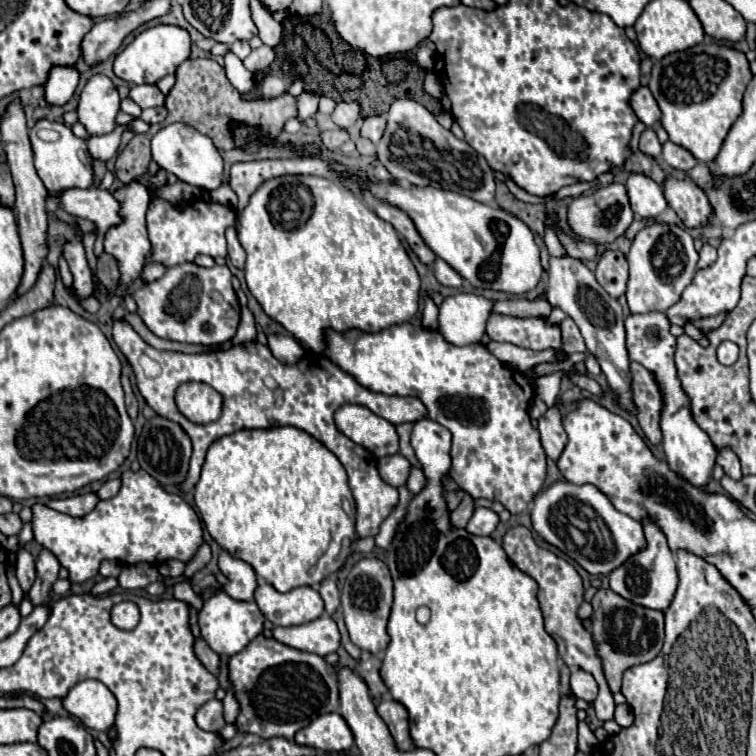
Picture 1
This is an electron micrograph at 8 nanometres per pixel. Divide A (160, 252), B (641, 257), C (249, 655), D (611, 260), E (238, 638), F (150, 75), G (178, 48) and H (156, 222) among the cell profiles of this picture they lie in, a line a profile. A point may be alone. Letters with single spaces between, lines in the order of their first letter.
A H
B
C
D
E
F G

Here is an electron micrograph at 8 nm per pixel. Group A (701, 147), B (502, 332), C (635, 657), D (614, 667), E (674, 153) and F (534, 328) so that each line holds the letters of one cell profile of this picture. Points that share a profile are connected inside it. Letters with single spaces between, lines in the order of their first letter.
A
B F
C D
E

